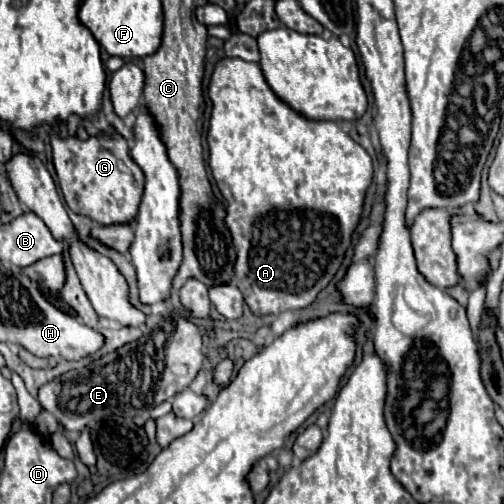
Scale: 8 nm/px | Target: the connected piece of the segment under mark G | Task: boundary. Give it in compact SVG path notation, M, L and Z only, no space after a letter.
M114 128L100 136L88 136L86 140L80 140L78 136L52 136L50 142L60 190L66 204L76 214L88 216L98 224L130 222L136 216L144 190L144 174L130 158L126 140Z

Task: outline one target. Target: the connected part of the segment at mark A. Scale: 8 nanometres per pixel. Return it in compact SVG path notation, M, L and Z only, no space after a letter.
M222 58L212 72L212 78L208 84L208 98L212 102L210 126L208 126L208 136L206 136L209 148L208 167L220 192L228 200L226 224L232 232L232 240L234 240L236 252L238 252L234 284L240 288L244 302L248 304L248 308L254 314L280 314L286 310L306 308L314 302L316 294L322 288L326 288L328 282L334 278L336 270L342 264L344 252L350 246L350 236L352 236L352 232L360 220L360 214L362 214L366 188L372 182L372 158L358 142L354 142L344 130L340 130L340 126L334 120L310 120L306 116L302 116L300 112L296 112L294 108L290 108L284 100L280 100L274 94L274 90L268 86L258 62L244 62L240 58Z

